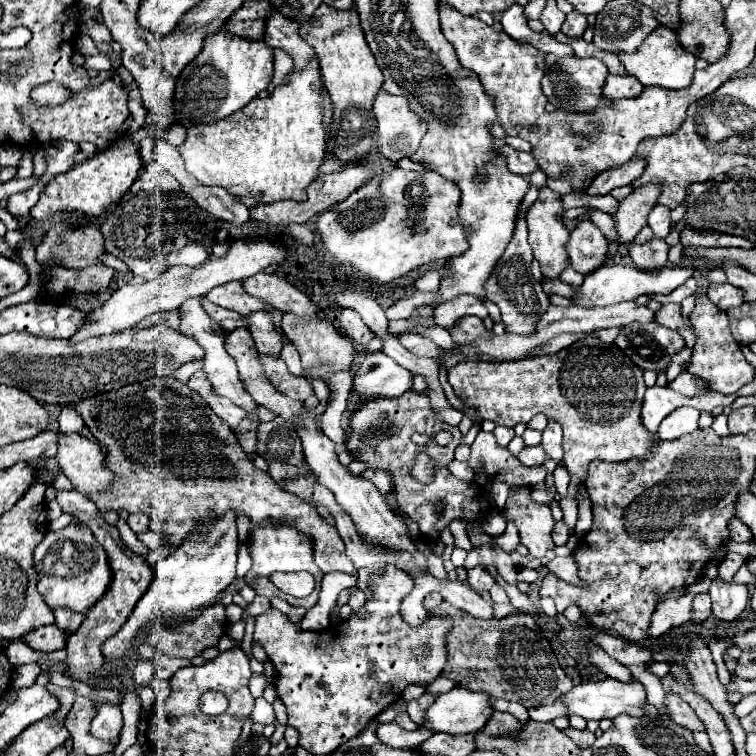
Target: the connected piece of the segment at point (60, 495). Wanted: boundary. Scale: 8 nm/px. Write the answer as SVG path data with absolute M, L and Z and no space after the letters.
M56 490L56 498L58 504L64 512L76 516L80 522L86 522L88 528L92 530L92 534L96 536L96 540L104 546L106 554L108 554L108 562L112 568L112 584L108 586L106 594L86 612L86 618L82 622L82 626L68 638L66 644L66 676L68 678L78 678L82 682L86 682L92 688L100 686L100 680L104 678L104 658L100 652L102 642L112 636L116 630L122 628L122 624L128 620L128 616L132 614L132 608L136 606L136 600L140 600L140 596L144 594L148 582L152 580L152 570L148 566L148 562L144 562L142 558L134 556L122 542L118 530L114 526L108 526L106 520L98 514L96 506L92 504L92 500L88 500L86 496L82 496L76 490Z

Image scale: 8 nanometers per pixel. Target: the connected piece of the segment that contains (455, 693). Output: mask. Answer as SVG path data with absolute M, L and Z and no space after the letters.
M452 688L440 694L430 708L424 710L420 728L432 728L434 732L446 732L462 736L484 728L492 708L488 706L486 692L470 692L466 688Z

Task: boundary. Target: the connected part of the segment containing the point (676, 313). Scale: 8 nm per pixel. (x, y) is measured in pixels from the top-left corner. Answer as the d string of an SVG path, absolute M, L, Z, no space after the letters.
M664 304L658 312L656 312L656 322L666 326L666 328L672 328L676 330L678 326L684 324L682 316L680 316L680 304Z

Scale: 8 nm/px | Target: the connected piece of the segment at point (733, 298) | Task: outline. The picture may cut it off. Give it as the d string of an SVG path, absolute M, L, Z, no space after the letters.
M710 284L706 294L712 300L712 304L716 304L720 310L728 310L728 308L740 306L744 302L740 288L732 286L732 284Z

